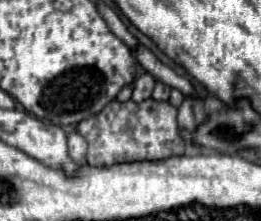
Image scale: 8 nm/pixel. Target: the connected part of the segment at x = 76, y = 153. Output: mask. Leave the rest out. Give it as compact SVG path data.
M71 131L71 133L67 135L67 139L69 139L69 155L71 155L77 163L83 163L83 161L85 161L85 153L87 153L85 139L83 139L79 133L75 133L75 131Z

